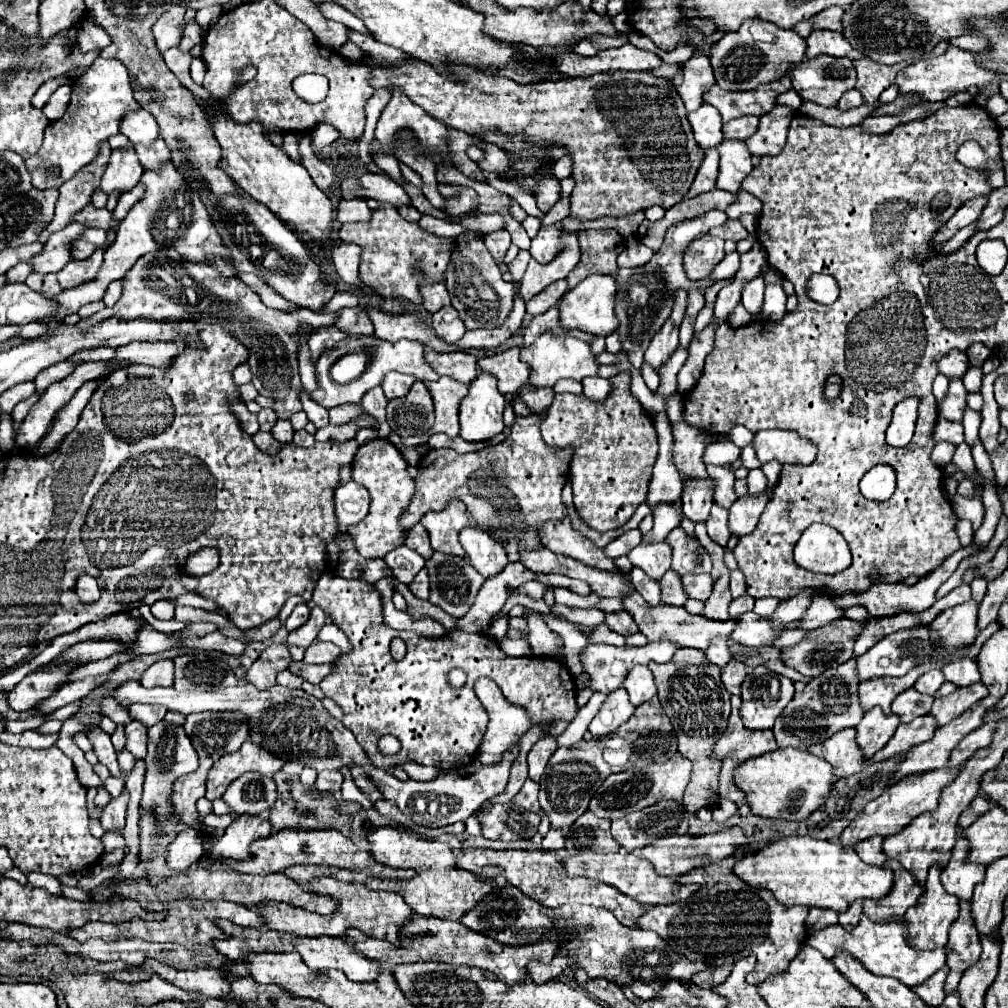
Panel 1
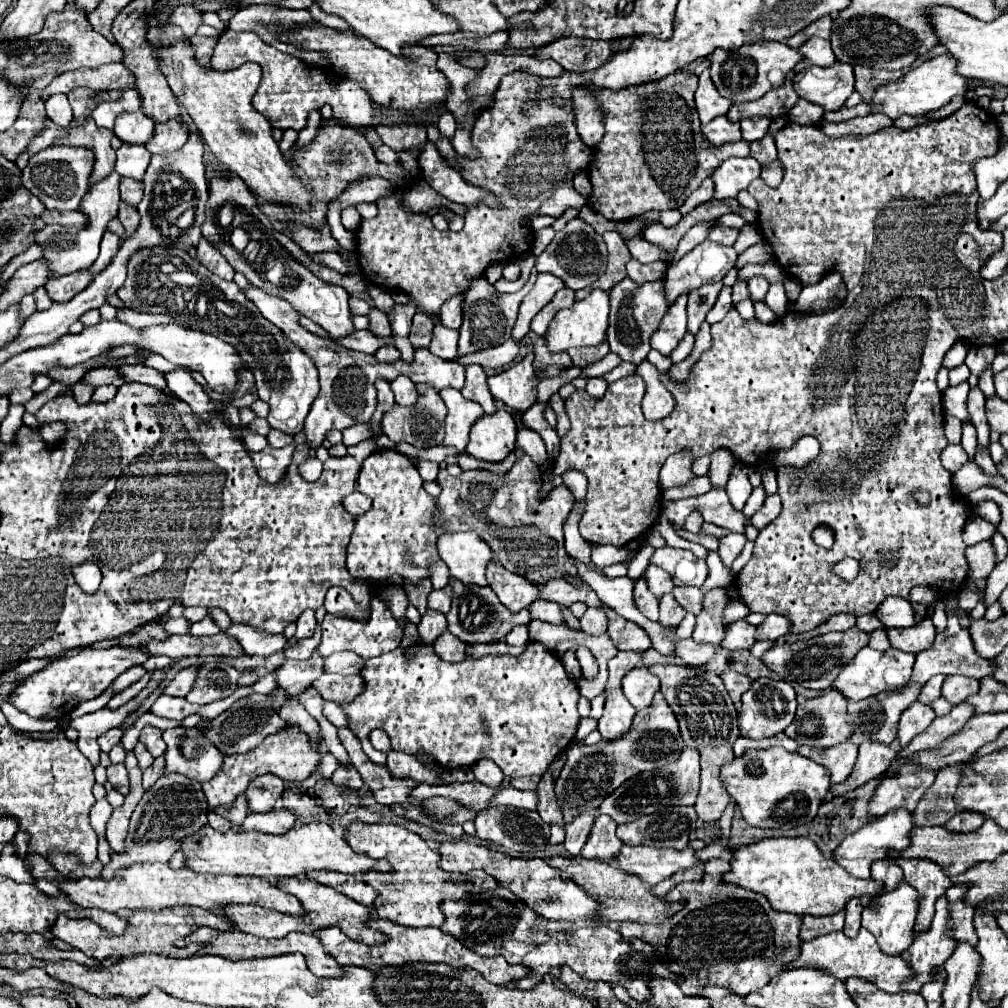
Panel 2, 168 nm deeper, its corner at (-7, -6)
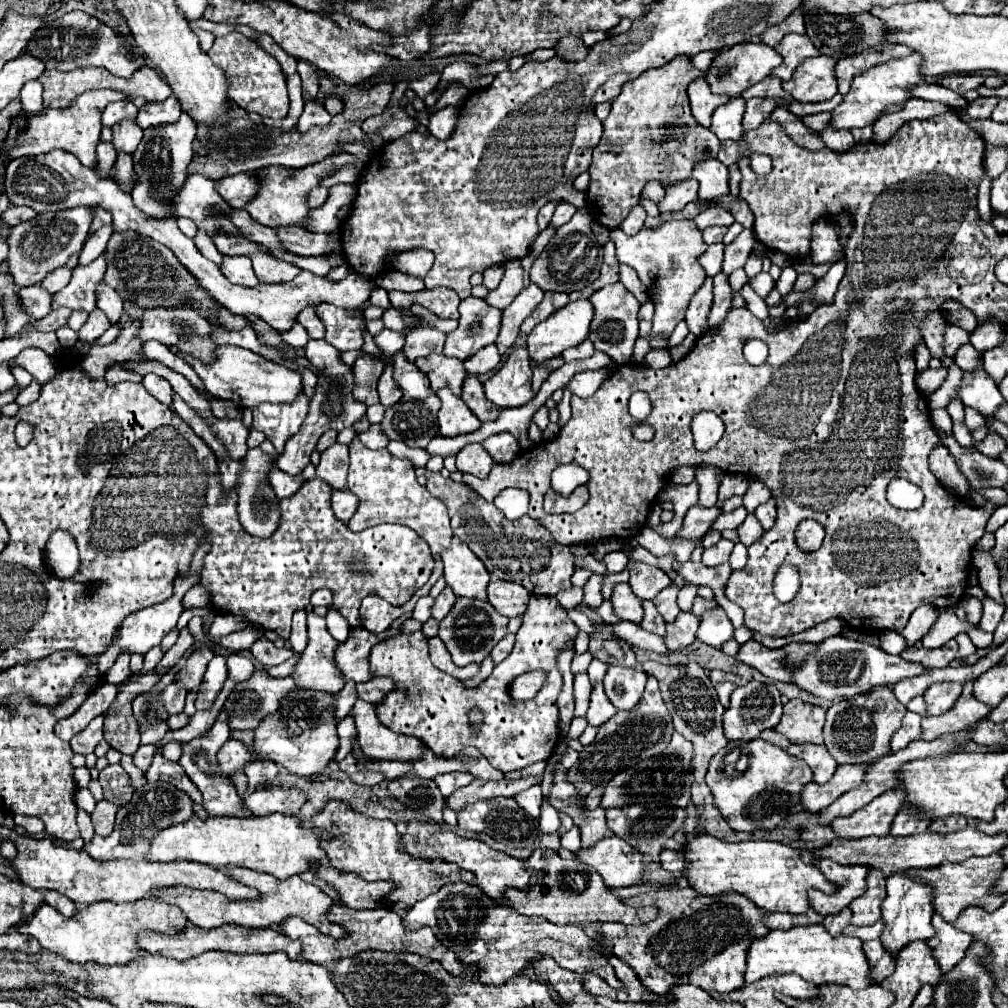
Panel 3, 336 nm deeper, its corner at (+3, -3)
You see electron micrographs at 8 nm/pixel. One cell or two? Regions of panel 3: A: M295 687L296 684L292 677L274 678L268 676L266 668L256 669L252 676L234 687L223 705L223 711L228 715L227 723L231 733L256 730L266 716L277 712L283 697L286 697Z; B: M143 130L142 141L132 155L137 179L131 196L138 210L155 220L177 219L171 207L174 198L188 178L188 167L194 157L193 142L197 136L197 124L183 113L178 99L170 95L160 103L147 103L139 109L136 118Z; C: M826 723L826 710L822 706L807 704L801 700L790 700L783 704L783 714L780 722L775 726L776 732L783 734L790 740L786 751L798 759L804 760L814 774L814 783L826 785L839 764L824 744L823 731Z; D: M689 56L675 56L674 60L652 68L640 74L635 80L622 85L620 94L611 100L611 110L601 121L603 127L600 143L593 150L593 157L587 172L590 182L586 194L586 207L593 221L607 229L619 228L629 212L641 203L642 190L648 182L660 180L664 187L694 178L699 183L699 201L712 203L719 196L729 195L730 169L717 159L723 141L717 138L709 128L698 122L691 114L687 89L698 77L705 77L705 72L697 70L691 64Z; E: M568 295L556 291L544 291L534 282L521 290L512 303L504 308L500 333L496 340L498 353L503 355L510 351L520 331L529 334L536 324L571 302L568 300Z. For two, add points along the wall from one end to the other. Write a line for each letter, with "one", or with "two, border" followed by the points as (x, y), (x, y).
A: one
B: two, border (183, 113), (171, 123), (148, 127), (143, 131)
C: two, border (791, 743), (810, 742), (823, 744)
D: two, border (716, 159), (709, 158), (696, 163), (691, 171), (693, 177)
E: two, border (545, 291), (543, 298), (521, 322), (520, 330)

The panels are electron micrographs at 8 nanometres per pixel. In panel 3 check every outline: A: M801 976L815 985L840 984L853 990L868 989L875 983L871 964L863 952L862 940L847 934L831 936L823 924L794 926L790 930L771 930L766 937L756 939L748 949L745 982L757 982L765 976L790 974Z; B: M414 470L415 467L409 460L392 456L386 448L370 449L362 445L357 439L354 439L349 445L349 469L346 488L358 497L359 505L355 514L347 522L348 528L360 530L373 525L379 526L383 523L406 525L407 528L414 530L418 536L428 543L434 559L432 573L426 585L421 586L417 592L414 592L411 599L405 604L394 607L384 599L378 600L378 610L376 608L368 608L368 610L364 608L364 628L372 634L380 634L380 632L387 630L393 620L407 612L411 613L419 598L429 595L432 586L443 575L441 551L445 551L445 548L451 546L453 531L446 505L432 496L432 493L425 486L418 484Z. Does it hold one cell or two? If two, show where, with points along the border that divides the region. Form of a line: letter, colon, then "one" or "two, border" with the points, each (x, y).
A: one
B: one

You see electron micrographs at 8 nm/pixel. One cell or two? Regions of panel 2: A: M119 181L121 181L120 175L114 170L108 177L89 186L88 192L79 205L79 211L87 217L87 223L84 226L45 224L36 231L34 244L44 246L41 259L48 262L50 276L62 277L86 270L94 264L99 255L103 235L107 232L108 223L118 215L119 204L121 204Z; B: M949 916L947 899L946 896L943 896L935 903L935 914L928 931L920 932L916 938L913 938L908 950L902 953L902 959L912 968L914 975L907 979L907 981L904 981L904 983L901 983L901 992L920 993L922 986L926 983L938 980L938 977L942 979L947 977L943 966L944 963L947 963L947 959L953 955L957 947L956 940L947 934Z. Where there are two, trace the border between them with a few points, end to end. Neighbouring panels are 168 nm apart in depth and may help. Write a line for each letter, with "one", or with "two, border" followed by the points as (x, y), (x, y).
A: one
B: one

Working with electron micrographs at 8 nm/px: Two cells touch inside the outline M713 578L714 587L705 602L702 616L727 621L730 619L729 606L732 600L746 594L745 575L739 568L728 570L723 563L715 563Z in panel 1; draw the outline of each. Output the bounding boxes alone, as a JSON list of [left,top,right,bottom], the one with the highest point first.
[[702,563,734,621],[730,568,746,598]]

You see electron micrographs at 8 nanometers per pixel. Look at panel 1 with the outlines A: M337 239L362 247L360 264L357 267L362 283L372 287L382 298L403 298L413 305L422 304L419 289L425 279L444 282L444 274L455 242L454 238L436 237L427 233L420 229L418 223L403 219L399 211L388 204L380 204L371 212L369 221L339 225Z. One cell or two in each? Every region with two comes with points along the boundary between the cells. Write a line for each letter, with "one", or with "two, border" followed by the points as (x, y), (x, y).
A: one

